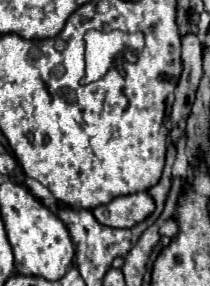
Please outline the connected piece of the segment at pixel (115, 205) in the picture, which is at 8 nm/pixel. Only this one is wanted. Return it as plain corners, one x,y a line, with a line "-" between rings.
136,192
118,196
110,204
98,206
92,212
100,224
108,224
110,228
132,228
132,224
138,224
154,212
154,200
148,192

